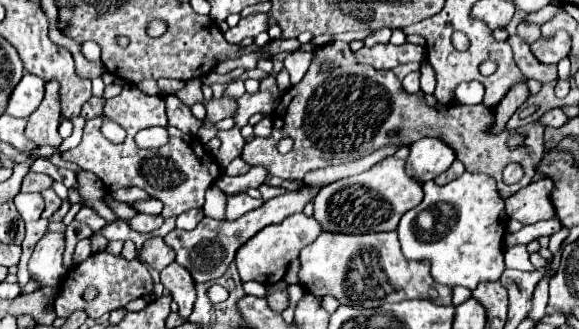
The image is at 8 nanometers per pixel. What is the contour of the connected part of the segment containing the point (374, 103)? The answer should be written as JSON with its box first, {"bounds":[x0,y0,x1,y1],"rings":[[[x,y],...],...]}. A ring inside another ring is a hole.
{"bounds":[241,43,544,199],"rings":[[[330,43],[324,45],[320,49],[314,51],[314,61],[308,69],[308,73],[304,75],[304,79],[298,85],[292,85],[284,97],[290,97],[288,101],[282,99],[282,103],[276,107],[274,111],[274,125],[272,125],[272,133],[268,138],[255,137],[250,139],[242,149],[241,158],[250,166],[262,165],[270,175],[276,175],[280,179],[298,179],[302,181],[304,175],[312,169],[320,169],[320,167],[328,167],[328,165],[340,165],[340,163],[348,163],[354,159],[362,159],[366,155],[370,155],[372,151],[378,151],[380,147],[390,145],[390,137],[386,137],[386,133],[394,127],[400,127],[402,131],[408,133],[408,137],[402,137],[400,143],[402,147],[410,147],[412,143],[416,143],[418,139],[424,137],[438,137],[444,139],[456,153],[456,159],[464,163],[466,171],[470,173],[486,173],[490,177],[496,179],[498,183],[498,191],[500,195],[506,199],[512,193],[516,193],[518,189],[526,187],[528,183],[532,183],[534,175],[536,175],[536,167],[542,161],[544,155],[544,145],[542,145],[542,135],[544,135],[544,127],[538,123],[528,123],[524,127],[518,129],[518,133],[524,137],[524,143],[518,149],[510,149],[508,147],[508,137],[512,133],[508,133],[506,129],[500,135],[490,135],[488,129],[494,123],[494,115],[488,111],[488,107],[480,105],[438,105],[434,101],[432,95],[426,93],[416,93],[416,95],[408,95],[400,81],[394,77],[392,71],[378,71],[372,65],[364,65],[354,61],[354,57],[350,55],[350,49],[346,43]],[[322,63],[330,63],[332,69],[322,71]],[[290,135],[294,139],[294,149],[286,155],[280,155],[278,149],[274,147],[274,143],[282,137]],[[508,155],[510,155],[510,163],[520,163],[524,167],[524,177],[516,183],[516,185],[506,185],[502,181],[502,171],[508,165]]]}

